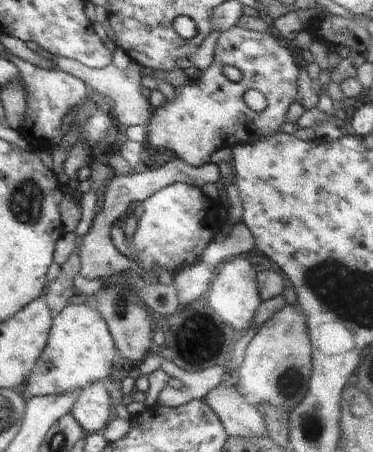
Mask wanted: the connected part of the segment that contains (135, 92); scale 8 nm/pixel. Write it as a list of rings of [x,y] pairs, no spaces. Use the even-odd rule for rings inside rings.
[[[64,57],[53,58],[53,64],[57,68],[56,71],[62,71],[76,78],[80,78],[89,86],[90,90],[108,96],[114,108],[113,115],[123,127],[126,128],[135,124],[140,124],[141,126],[150,124],[154,113],[153,107],[150,105],[148,99],[139,95],[143,77],[141,76],[137,62],[133,60],[129,62],[129,68],[127,70],[121,70],[119,66],[115,66],[113,63],[109,63],[100,69],[94,69],[85,66],[82,62]]]

